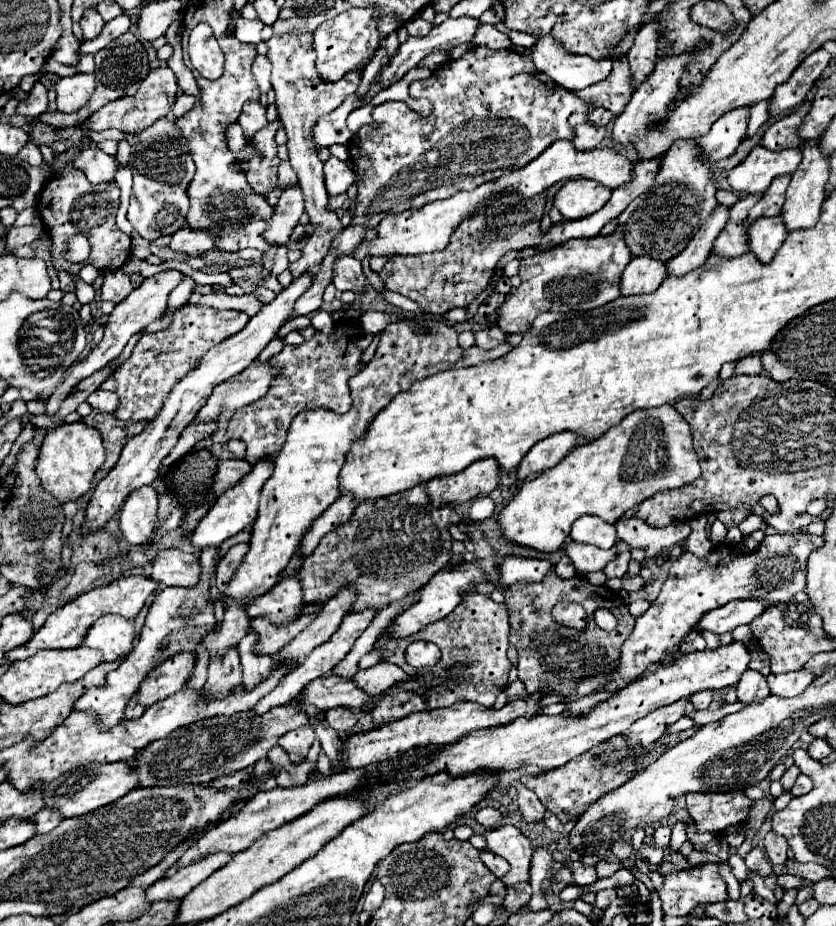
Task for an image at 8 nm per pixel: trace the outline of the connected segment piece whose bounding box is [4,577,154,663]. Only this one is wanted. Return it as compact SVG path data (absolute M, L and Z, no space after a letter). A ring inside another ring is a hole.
M122 577L122 579L118 579L118 581L114 581L106 587L96 587L92 591L80 595L78 599L70 601L68 605L60 607L58 611L54 611L48 617L48 621L44 623L44 627L38 629L26 645L8 651L4 657L12 663L12 661L28 659L40 649L76 649L76 647L82 645L84 633L88 633L88 629L94 625L94 621L100 619L102 615L114 613L114 615L122 615L126 619L134 619L140 613L140 609L144 607L148 595L154 593L154 587L150 587L150 585L154 585L154 583L146 577Z

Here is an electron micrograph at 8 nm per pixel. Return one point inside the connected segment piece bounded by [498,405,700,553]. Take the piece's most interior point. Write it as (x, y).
(651, 450)

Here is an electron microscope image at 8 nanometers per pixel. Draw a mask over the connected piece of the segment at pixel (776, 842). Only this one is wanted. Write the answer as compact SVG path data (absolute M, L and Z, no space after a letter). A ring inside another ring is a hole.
M770 831L764 837L764 851L766 851L772 865L784 865L786 863L786 849L788 849L788 843L782 835Z

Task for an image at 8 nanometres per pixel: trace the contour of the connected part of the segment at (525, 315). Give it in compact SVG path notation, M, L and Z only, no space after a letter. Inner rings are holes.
M616 233L606 237L598 235L592 239L570 239L548 251L522 259L518 271L522 283L512 289L500 307L498 327L502 327L506 333L526 333L532 321L544 311L588 311L618 299L622 295L620 277L628 261L632 261L632 253L624 237Z

